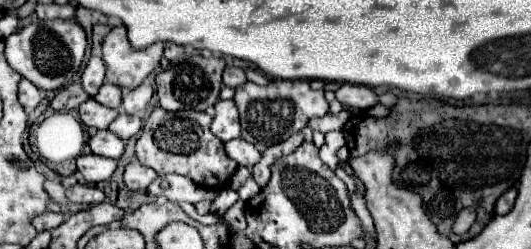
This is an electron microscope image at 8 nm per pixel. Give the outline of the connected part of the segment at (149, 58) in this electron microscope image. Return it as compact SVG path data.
M123 25L109 31L103 41L103 61L107 65L107 81L135 89L159 65L163 57L163 43L149 45L147 49L133 49Z

